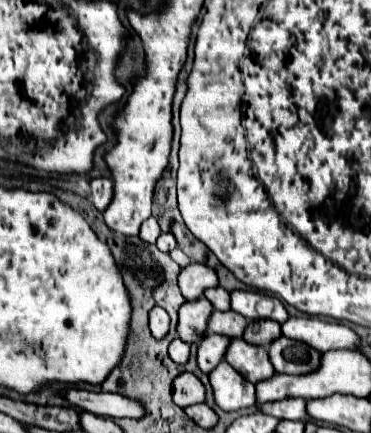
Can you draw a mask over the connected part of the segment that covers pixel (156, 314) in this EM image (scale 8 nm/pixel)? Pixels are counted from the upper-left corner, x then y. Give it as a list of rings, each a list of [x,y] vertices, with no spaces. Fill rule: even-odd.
[[[155,306],[151,308],[151,314],[149,314],[149,330],[155,338],[163,338],[169,330],[169,316],[163,308]]]

